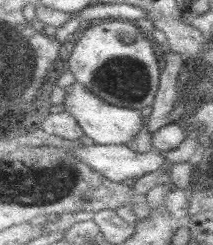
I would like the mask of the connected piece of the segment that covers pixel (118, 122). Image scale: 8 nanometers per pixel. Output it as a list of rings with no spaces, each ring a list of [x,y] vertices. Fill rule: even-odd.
[[[78,81],[68,89],[66,98],[66,109],[76,116],[90,142],[102,145],[128,144],[138,138],[144,129],[146,119],[143,110],[114,105]]]

